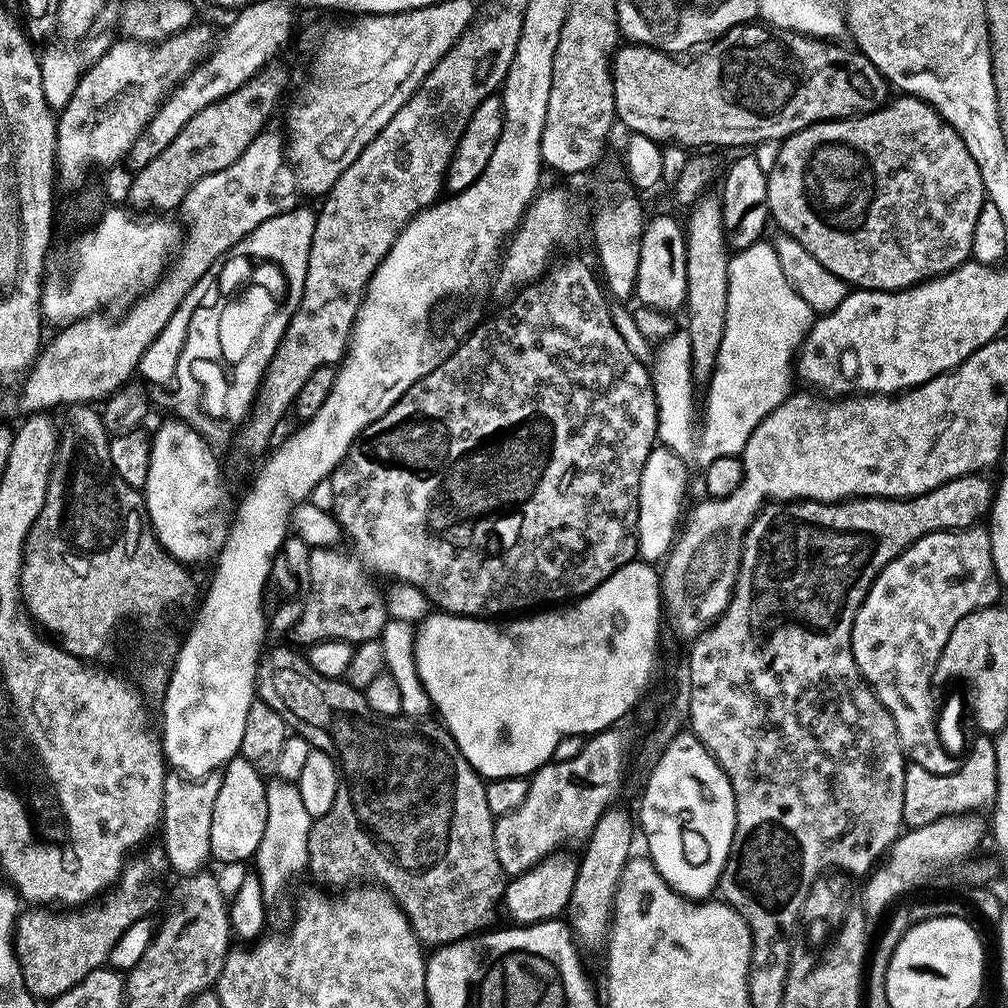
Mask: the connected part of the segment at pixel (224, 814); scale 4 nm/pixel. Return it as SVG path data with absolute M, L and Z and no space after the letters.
M237 758L223 769L223 787L214 807L210 842L211 859L220 864L244 864L255 857L267 826L267 783L261 769L249 760Z

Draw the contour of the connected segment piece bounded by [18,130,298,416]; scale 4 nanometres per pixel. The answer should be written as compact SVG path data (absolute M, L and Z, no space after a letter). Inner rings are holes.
M272 130L259 136L250 150L234 162L234 166L218 174L210 174L210 178L202 178L202 182L186 194L182 213L188 237L185 240L183 237L182 247L160 283L139 297L128 317L117 324L108 325L103 317L95 316L61 329L56 334L58 336L43 347L40 357L25 377L24 391L18 398L22 415L41 415L53 411L52 408L60 404L91 405L96 399L104 402L112 393L120 391L131 381L128 379L132 375L137 375L144 352L162 334L183 299L215 262L224 260L242 238L256 231L264 222L294 211L298 207L296 196L296 175L286 159L285 143Z

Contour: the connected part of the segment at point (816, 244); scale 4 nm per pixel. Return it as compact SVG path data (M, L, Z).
M907 94L897 97L879 112L863 118L831 120L828 124L815 124L813 128L791 136L779 145L776 165L768 172L768 211L775 227L777 224L783 235L794 238L814 258L818 258L830 274L845 280L853 289L865 292L907 292L917 284L937 280L969 263L974 250L974 230L986 203L982 170L978 170L978 162L974 162L970 150L966 150L966 142L962 142L960 135L925 100Z

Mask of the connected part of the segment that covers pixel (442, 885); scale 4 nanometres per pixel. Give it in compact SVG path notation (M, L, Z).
M342 710L338 724L331 728L332 752L338 761L342 773L342 783L338 790L338 798L330 810L321 820L315 821L309 838L309 869L311 875L316 875L324 884L332 888L344 890L353 882L375 882L391 892L392 897L399 904L400 909L408 914L408 921L416 931L416 937L421 944L435 950L446 944L457 944L460 940L467 940L477 935L479 928L492 924L496 920L496 911L501 911L504 903L504 893L510 883L509 877L502 870L502 862L498 862L496 849L496 821L488 801L488 790L485 781L472 769L470 762L460 753L456 739L448 733L448 729L439 723L417 722L404 716L379 716L374 710L366 712L352 712Z

